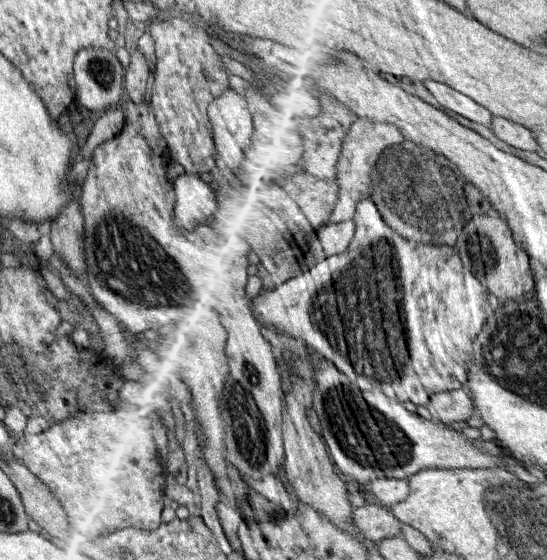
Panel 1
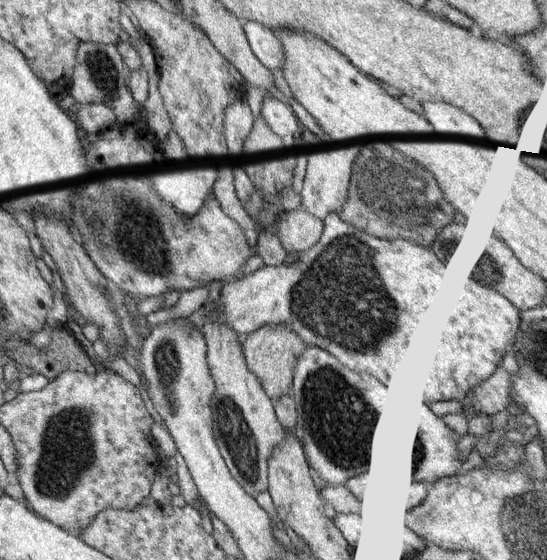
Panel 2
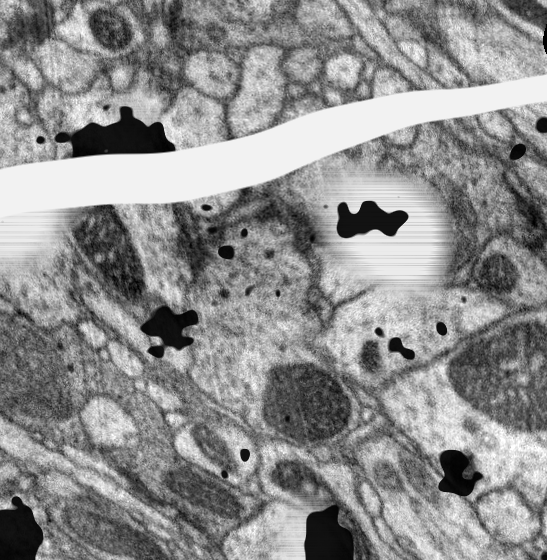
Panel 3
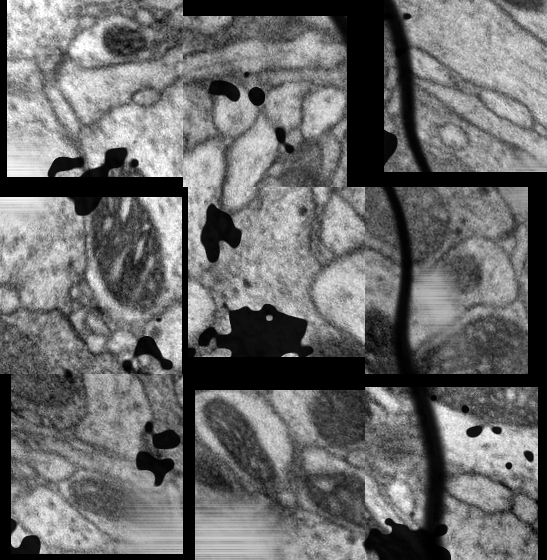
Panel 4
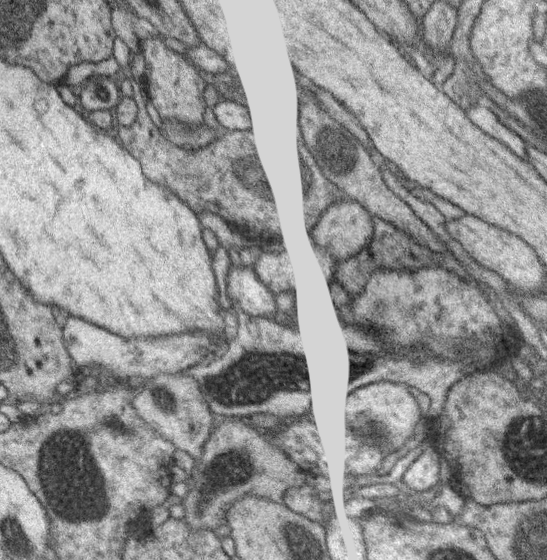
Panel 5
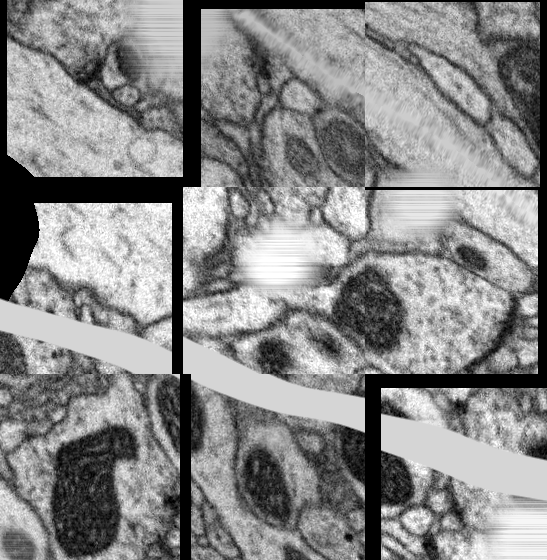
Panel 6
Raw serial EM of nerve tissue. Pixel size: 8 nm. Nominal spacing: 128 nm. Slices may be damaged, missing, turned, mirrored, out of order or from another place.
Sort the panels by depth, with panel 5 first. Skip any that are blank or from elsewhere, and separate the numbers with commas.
5, 6, 2, 1, 4, 3

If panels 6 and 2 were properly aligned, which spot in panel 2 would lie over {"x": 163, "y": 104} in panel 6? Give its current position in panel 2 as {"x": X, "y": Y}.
{"x": 139, "y": 140}

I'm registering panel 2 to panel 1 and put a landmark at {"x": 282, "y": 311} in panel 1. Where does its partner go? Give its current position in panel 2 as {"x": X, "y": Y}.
{"x": 263, "y": 306}

